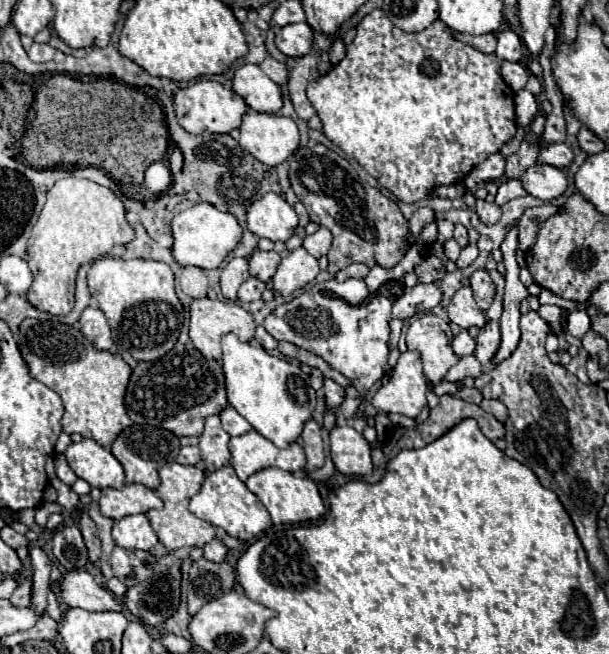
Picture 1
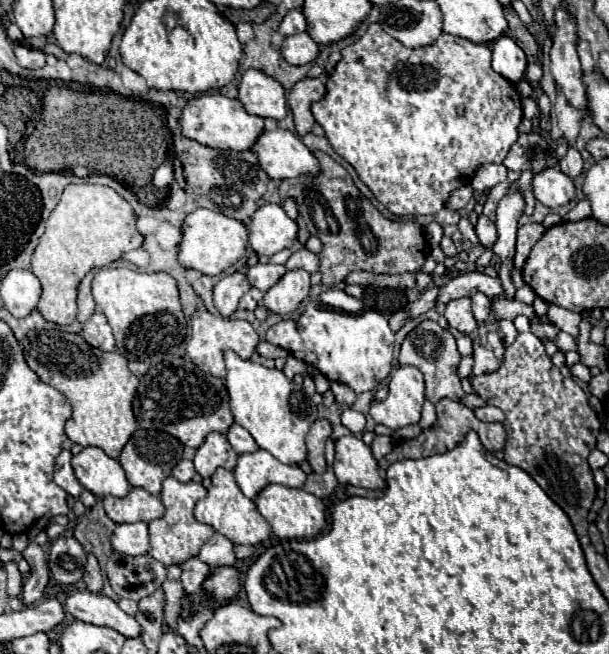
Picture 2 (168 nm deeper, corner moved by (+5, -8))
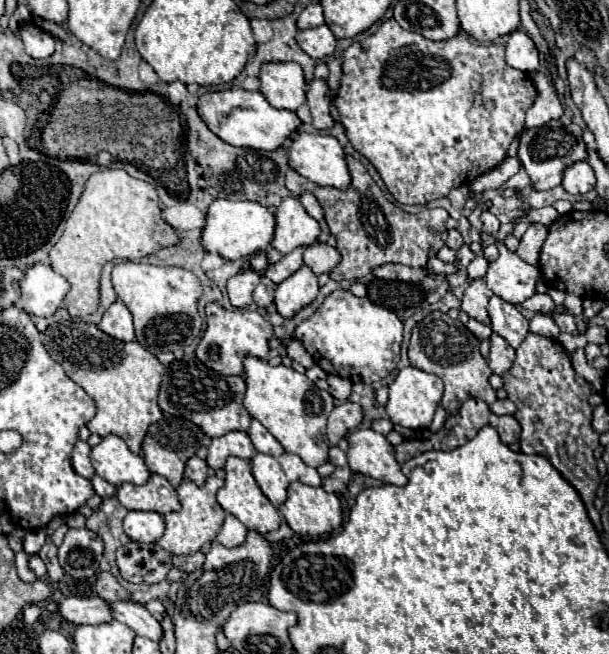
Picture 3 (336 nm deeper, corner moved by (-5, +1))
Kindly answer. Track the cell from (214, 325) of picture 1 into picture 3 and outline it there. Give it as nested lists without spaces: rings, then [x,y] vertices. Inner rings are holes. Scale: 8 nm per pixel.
[[[206,304],[206,332],[196,348],[196,356],[208,368],[220,374],[244,374],[244,358],[268,358],[268,340],[274,336],[272,324],[264,320],[258,312],[226,310],[218,304]]]

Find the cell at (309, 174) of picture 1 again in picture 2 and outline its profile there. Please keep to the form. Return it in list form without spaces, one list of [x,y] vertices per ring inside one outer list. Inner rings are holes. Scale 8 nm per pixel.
[[[312,151],[320,163],[316,175],[298,175],[280,183],[280,197],[294,199],[298,213],[308,225],[308,231],[316,235],[324,249],[320,253],[322,283],[332,287],[340,283],[348,273],[360,269],[370,273],[398,275],[404,271],[418,273],[426,255],[428,243],[424,239],[422,225],[410,221],[386,219],[354,185],[350,173],[322,151]]]

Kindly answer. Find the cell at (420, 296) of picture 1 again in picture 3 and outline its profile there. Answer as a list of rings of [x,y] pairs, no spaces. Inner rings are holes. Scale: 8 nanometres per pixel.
[[[498,244],[500,256],[488,266],[484,276],[488,288],[510,304],[520,304],[536,294],[538,268],[522,262],[518,254],[510,252],[504,244]]]

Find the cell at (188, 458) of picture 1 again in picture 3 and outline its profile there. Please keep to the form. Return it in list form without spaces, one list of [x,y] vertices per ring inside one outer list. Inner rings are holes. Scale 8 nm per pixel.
[[[192,456],[188,460],[188,464],[186,464],[184,476],[188,480],[192,480],[196,486],[204,486],[204,482],[208,478],[208,464],[206,464],[206,460],[200,460],[198,456]]]

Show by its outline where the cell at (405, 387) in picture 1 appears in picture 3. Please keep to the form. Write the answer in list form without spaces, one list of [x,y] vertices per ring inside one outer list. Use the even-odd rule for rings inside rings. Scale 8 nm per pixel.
[[[408,366],[408,368],[398,372],[396,380],[390,386],[390,400],[386,404],[386,414],[390,416],[390,420],[394,424],[400,424],[400,426],[406,426],[406,428],[412,428],[412,430],[430,428],[434,412],[440,406],[442,392],[444,392],[444,384],[438,376],[422,372],[414,366]]]

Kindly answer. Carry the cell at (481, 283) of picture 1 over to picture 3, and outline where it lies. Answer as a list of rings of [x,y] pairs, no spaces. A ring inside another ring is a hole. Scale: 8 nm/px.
[[[498,296],[490,298],[488,312],[492,320],[492,330],[502,336],[512,348],[518,348],[528,334],[528,318],[524,318],[514,304],[504,302]]]

